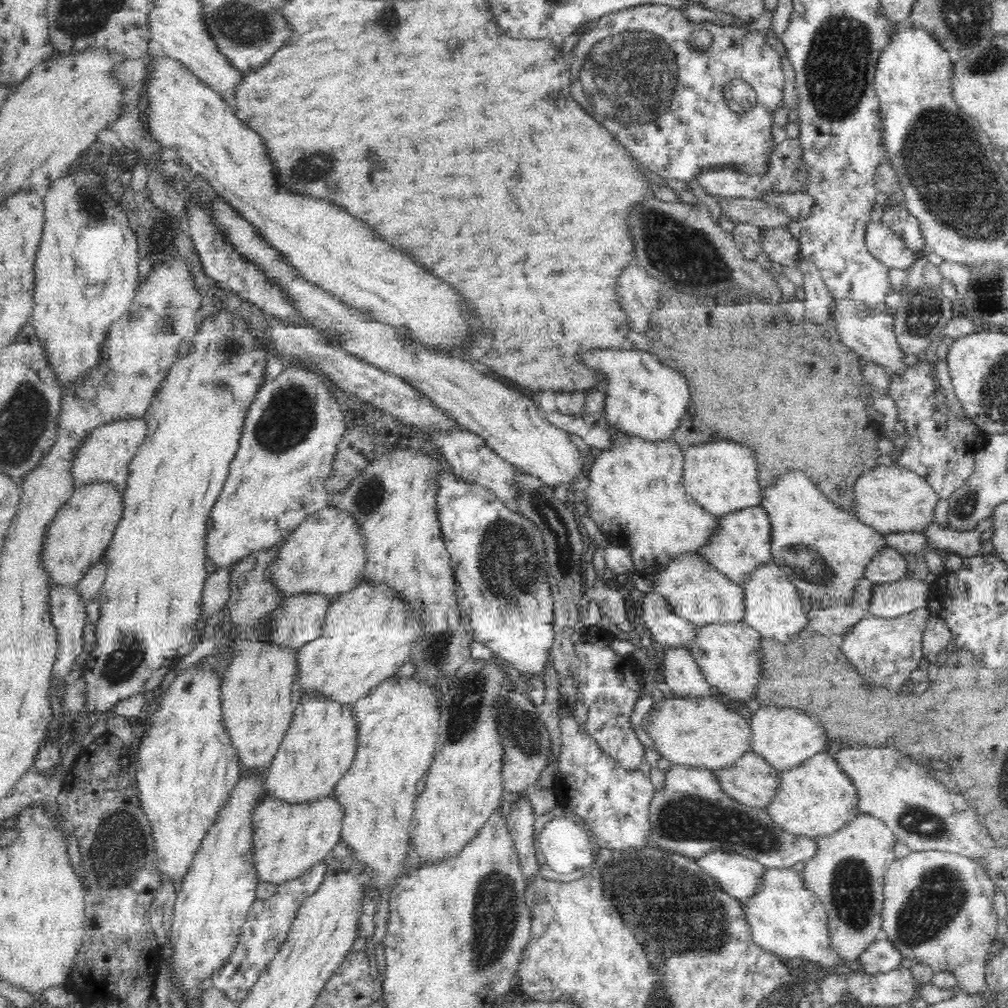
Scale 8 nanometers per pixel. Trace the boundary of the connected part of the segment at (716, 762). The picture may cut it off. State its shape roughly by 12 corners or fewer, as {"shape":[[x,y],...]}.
{"shape":[[673,696],[645,731],[662,758],[714,772],[751,752],[751,722]]}

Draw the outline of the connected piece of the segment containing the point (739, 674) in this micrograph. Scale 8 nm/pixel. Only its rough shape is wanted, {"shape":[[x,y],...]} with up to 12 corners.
{"shape":[[744,621],[698,627],[691,656],[732,700],[765,680],[762,633]]}

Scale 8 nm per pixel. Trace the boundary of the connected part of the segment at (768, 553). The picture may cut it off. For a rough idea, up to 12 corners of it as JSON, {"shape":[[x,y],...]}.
{"shape":[[762,505],[718,517],[698,554],[733,583],[774,561]]}

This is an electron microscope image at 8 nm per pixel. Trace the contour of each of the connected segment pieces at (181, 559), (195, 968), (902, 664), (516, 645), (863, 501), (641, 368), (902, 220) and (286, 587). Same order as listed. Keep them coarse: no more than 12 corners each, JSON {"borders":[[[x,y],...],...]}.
{"borders":[[[198,322],[143,416],[82,717],[196,640],[271,344]],[[241,774],[182,878],[168,938],[184,1002],[224,964],[257,899]],[[926,606],[869,616],[841,650],[860,675],[898,688],[920,667]],[[440,474],[468,636],[542,679],[546,543],[489,488]],[[892,464],[854,484],[860,521],[884,533],[924,532],[938,491]],[[640,349],[583,356],[608,375],[604,415],[626,436],[673,441],[686,379]],[[904,203],[884,207],[881,222],[912,251],[926,251],[920,225]],[[338,506],[309,514],[280,546],[284,596],[356,588],[366,533]]]}

